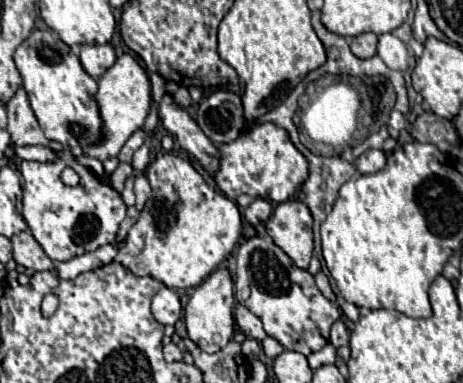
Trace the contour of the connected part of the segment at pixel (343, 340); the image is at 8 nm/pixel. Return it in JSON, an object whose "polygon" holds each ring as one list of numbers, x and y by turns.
{"polygon":[[336,321,330,331,329,343,335,345,335,348,347,346,349,343,350,331,343,321]]}

